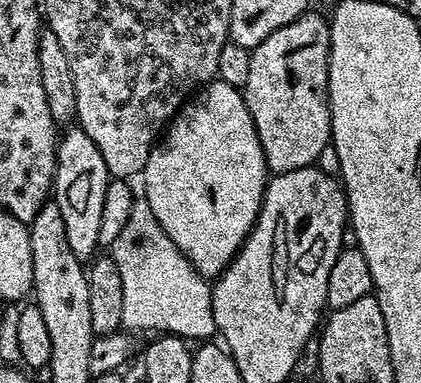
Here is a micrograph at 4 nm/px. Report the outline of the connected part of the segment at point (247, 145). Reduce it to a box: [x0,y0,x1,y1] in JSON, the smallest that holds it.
[143,79,267,277]

